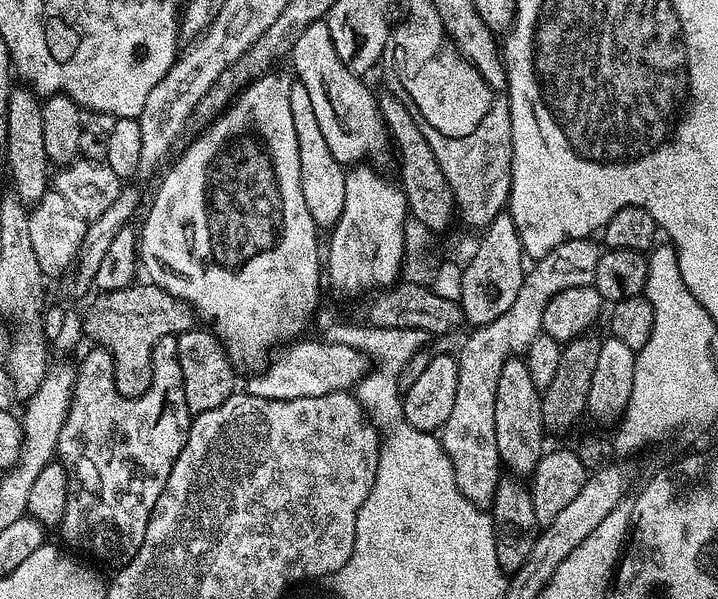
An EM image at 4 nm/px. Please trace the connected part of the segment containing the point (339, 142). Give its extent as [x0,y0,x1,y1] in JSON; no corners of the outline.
[291,19,390,166]

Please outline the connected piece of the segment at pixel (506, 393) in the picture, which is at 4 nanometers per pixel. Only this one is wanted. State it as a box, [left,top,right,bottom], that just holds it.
[494,358,546,478]

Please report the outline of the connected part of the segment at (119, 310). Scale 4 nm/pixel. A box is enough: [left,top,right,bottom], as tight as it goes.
[83,282,198,400]

